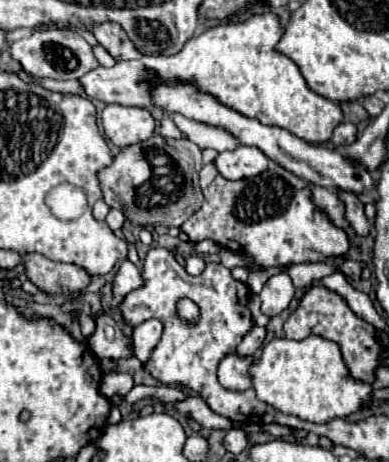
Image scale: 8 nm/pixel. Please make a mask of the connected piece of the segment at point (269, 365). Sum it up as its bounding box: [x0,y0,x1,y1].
[251,336,373,424]

